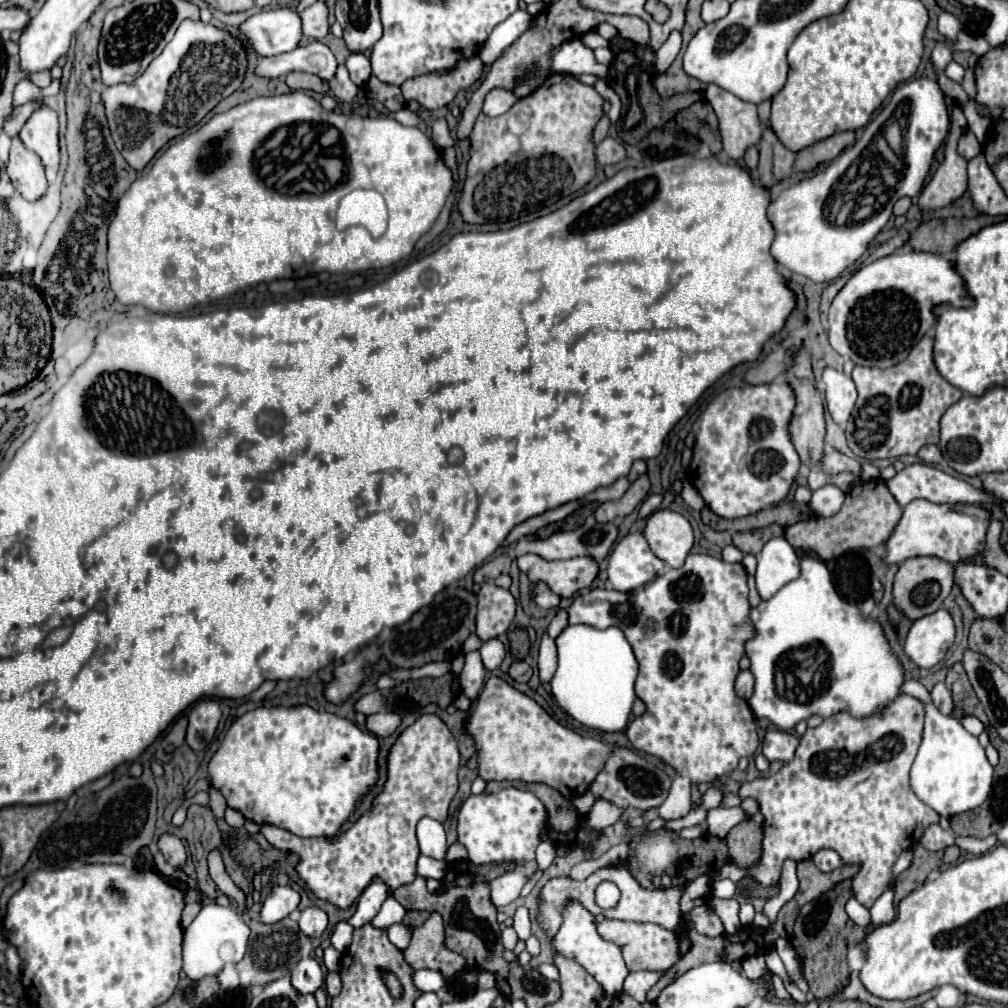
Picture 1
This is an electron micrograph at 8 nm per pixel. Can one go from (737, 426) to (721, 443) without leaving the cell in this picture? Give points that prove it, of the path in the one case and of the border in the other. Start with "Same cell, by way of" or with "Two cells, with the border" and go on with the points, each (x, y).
Same cell, by way of (728, 434)

